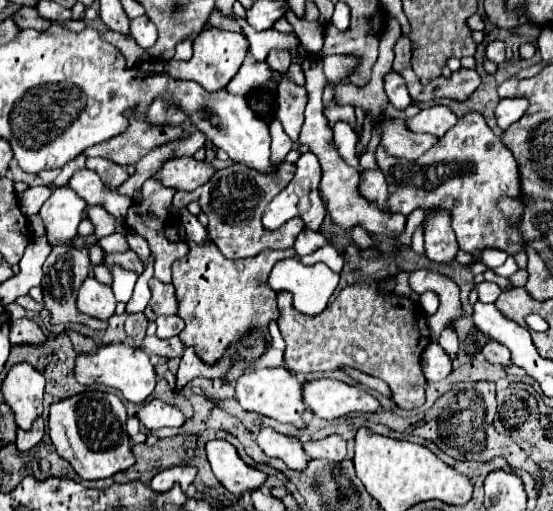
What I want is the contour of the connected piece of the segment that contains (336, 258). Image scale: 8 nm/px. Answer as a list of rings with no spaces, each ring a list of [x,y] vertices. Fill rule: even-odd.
[[[325,245],[325,247],[317,249],[315,253],[309,253],[309,255],[301,257],[301,261],[305,265],[313,265],[313,263],[319,263],[321,261],[321,263],[329,265],[329,269],[335,271],[335,273],[339,273],[343,269],[343,257],[331,245]]]

